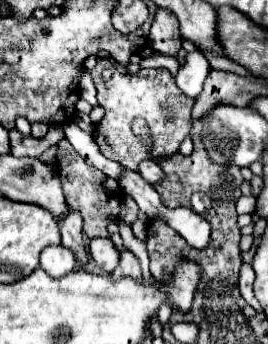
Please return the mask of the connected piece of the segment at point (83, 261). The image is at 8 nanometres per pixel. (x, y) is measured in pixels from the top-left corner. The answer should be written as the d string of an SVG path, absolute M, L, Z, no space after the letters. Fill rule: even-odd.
M69 211L67 221L59 221L61 239L63 239L61 243L63 243L63 247L71 249L77 257L77 263L73 267L75 271L85 269L85 265L87 265L87 249L85 249L85 239L83 239L81 227L83 227L83 221L81 221L79 213L75 213L75 211Z

